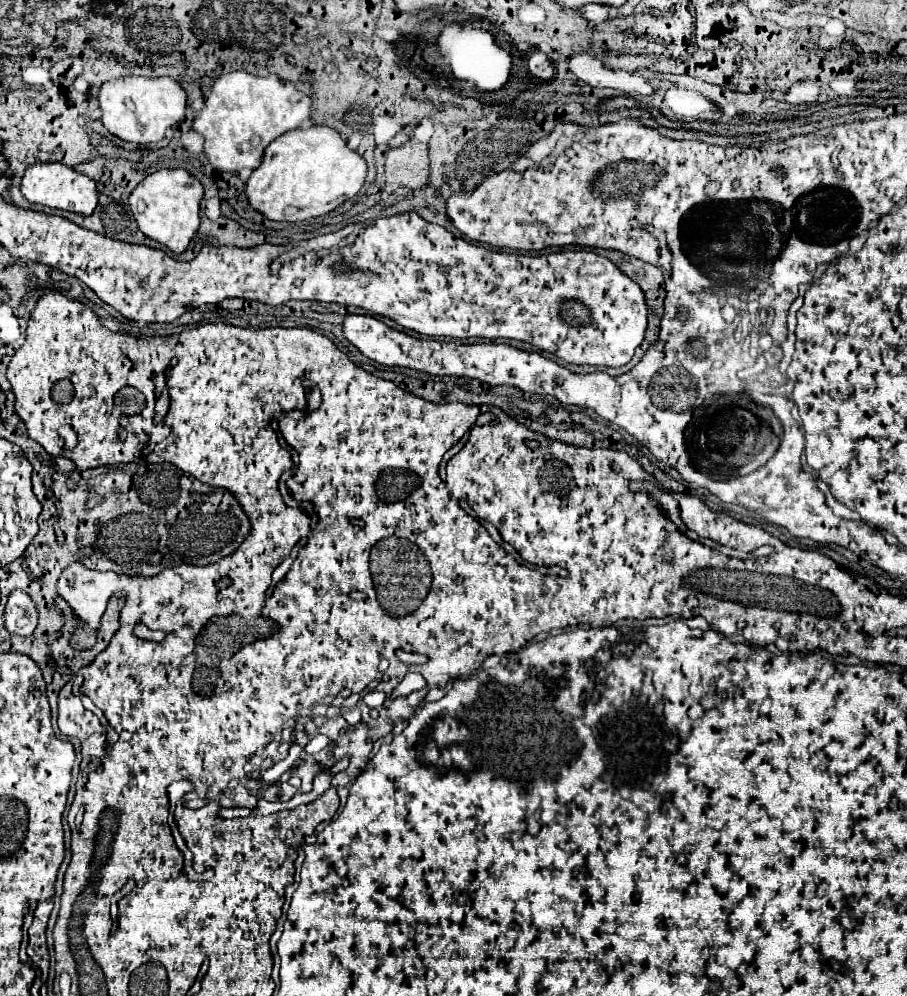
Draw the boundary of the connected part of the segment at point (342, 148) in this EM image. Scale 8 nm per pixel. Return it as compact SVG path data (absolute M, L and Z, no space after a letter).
M329 126L297 128L267 146L263 162L245 184L249 204L271 220L301 222L335 210L353 198L365 184L367 162L347 146L347 140Z

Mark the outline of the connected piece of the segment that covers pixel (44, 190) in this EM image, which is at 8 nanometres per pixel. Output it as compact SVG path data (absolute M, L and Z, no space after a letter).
M39 162L33 164L25 170L25 178L21 180L21 192L29 202L35 204L45 204L51 208L59 208L59 210L69 210L69 212L77 212L77 214L85 214L89 216L95 206L97 206L97 184L91 182L89 176L75 172L73 168L59 164L59 162Z

